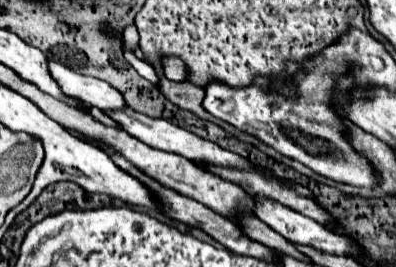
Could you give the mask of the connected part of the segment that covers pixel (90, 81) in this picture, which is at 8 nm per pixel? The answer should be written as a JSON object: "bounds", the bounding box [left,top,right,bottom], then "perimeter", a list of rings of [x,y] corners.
{"bounds":[51,61,127,111],"perimeter":[[[51,61],[51,73],[55,75],[55,79],[59,79],[59,85],[63,87],[63,91],[67,91],[69,95],[75,95],[77,99],[83,99],[85,103],[101,111],[117,111],[127,107],[123,93],[111,87],[107,81],[79,75],[55,61]]]}

